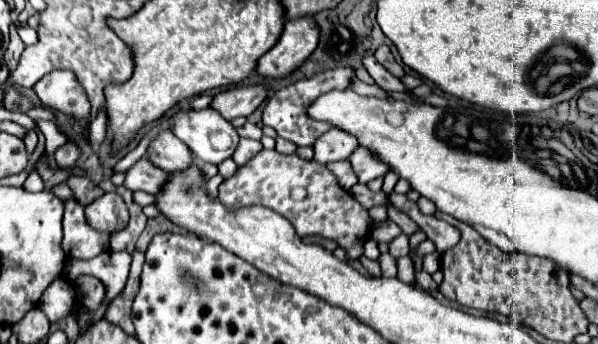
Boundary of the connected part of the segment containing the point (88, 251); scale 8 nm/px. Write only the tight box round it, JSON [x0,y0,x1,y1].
[62,199,110,259]

